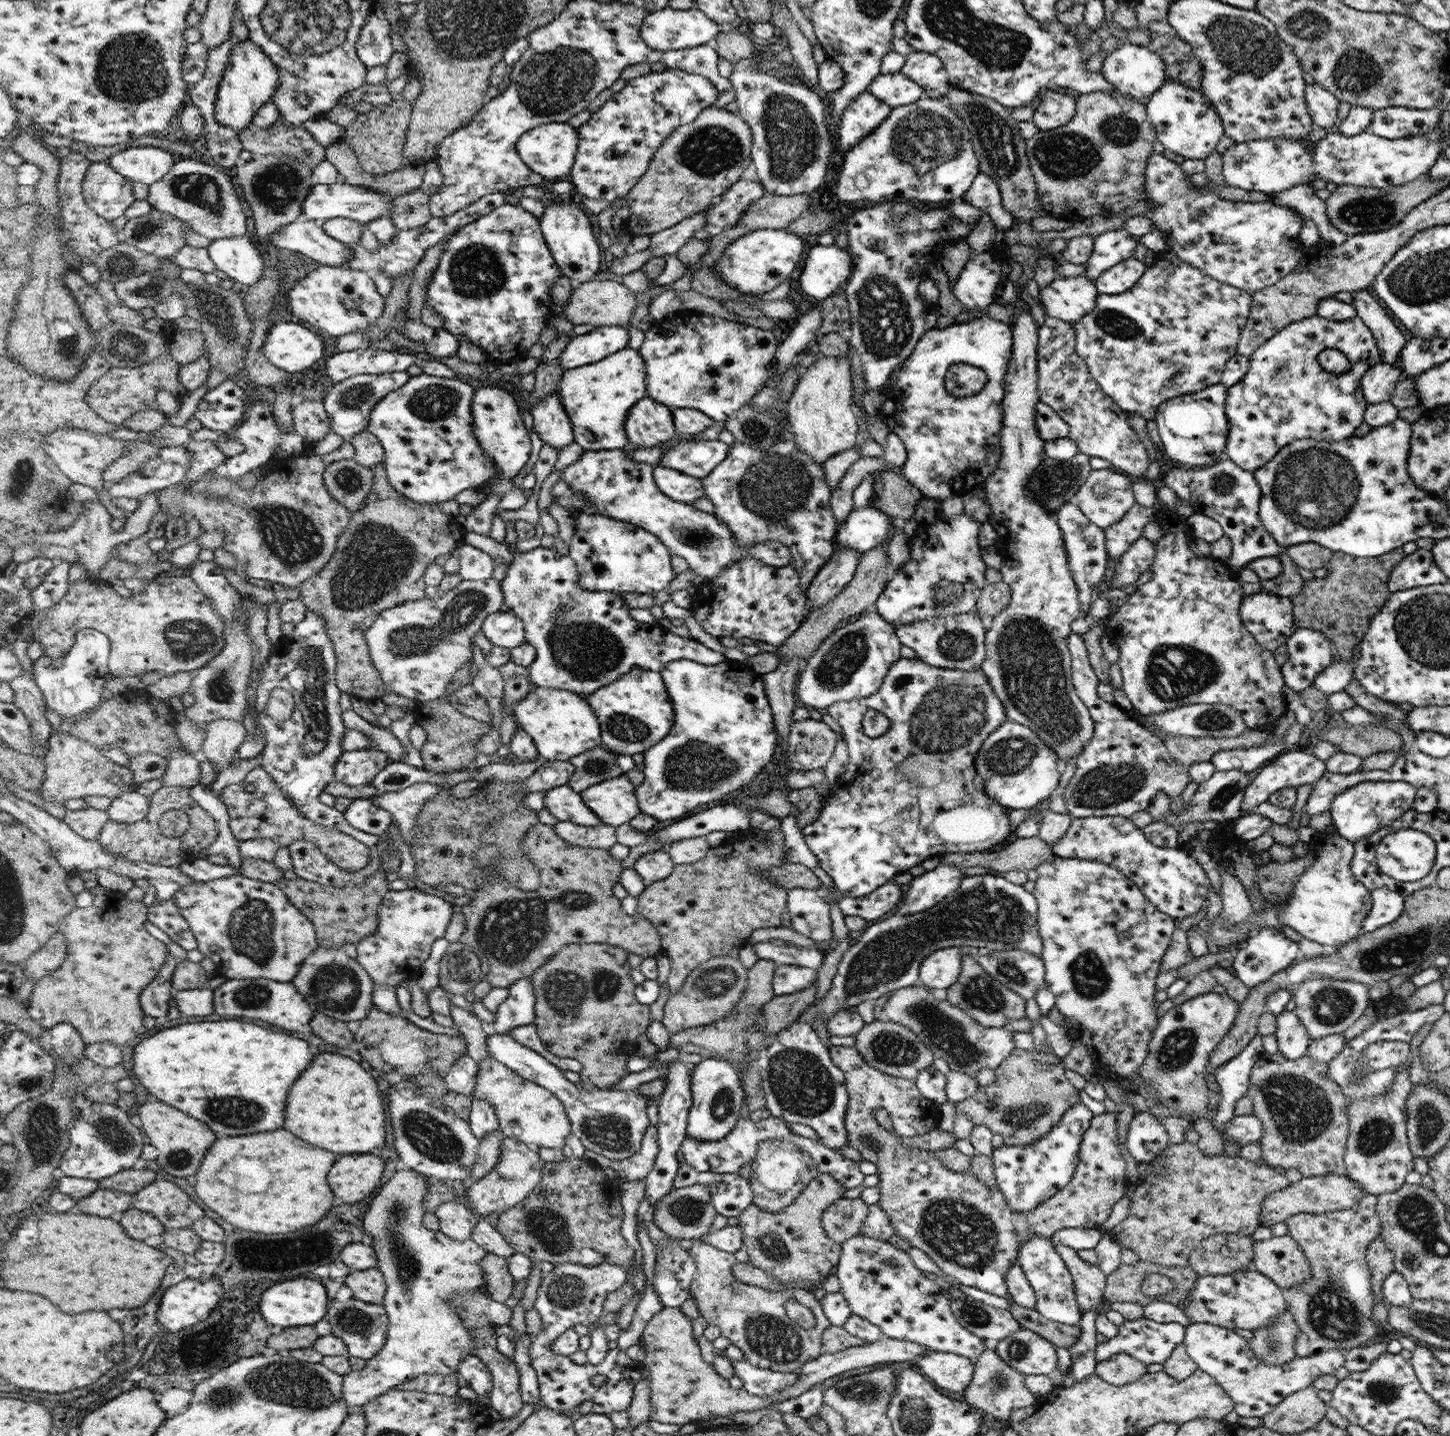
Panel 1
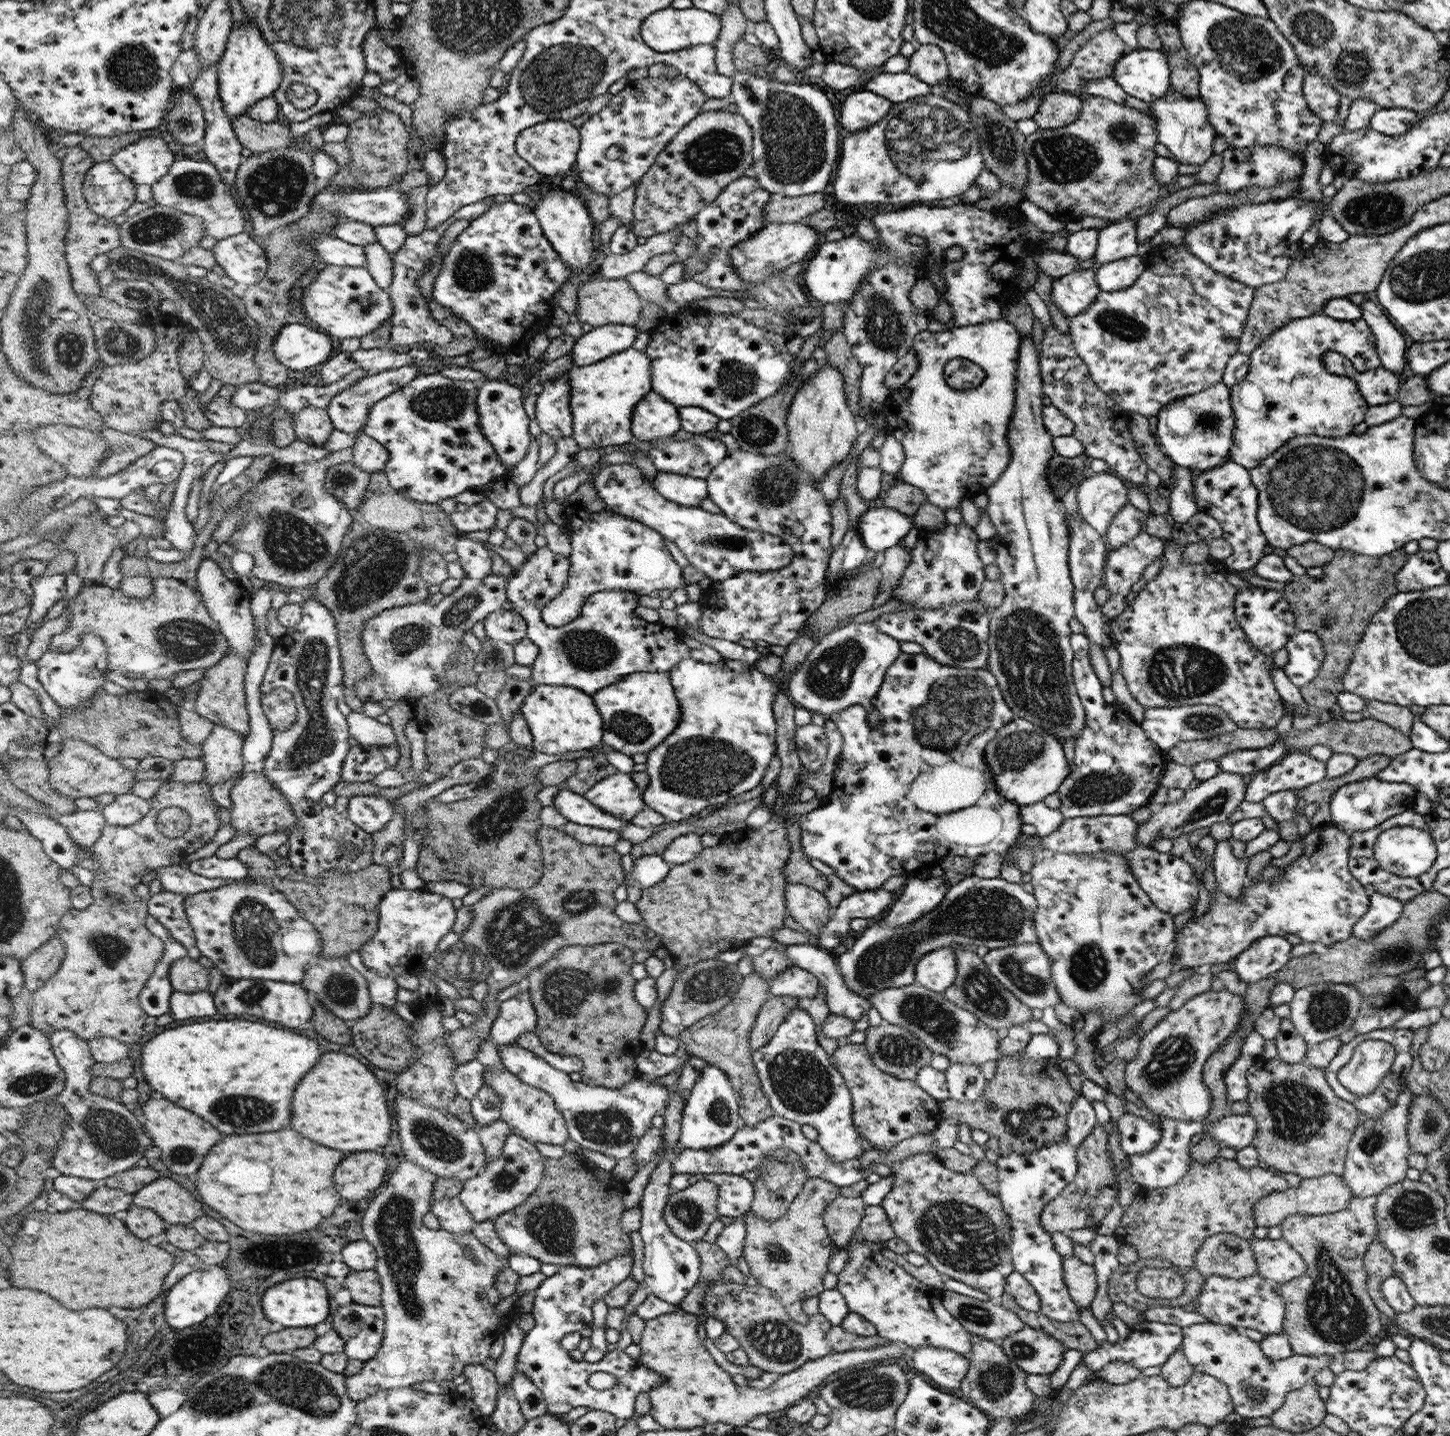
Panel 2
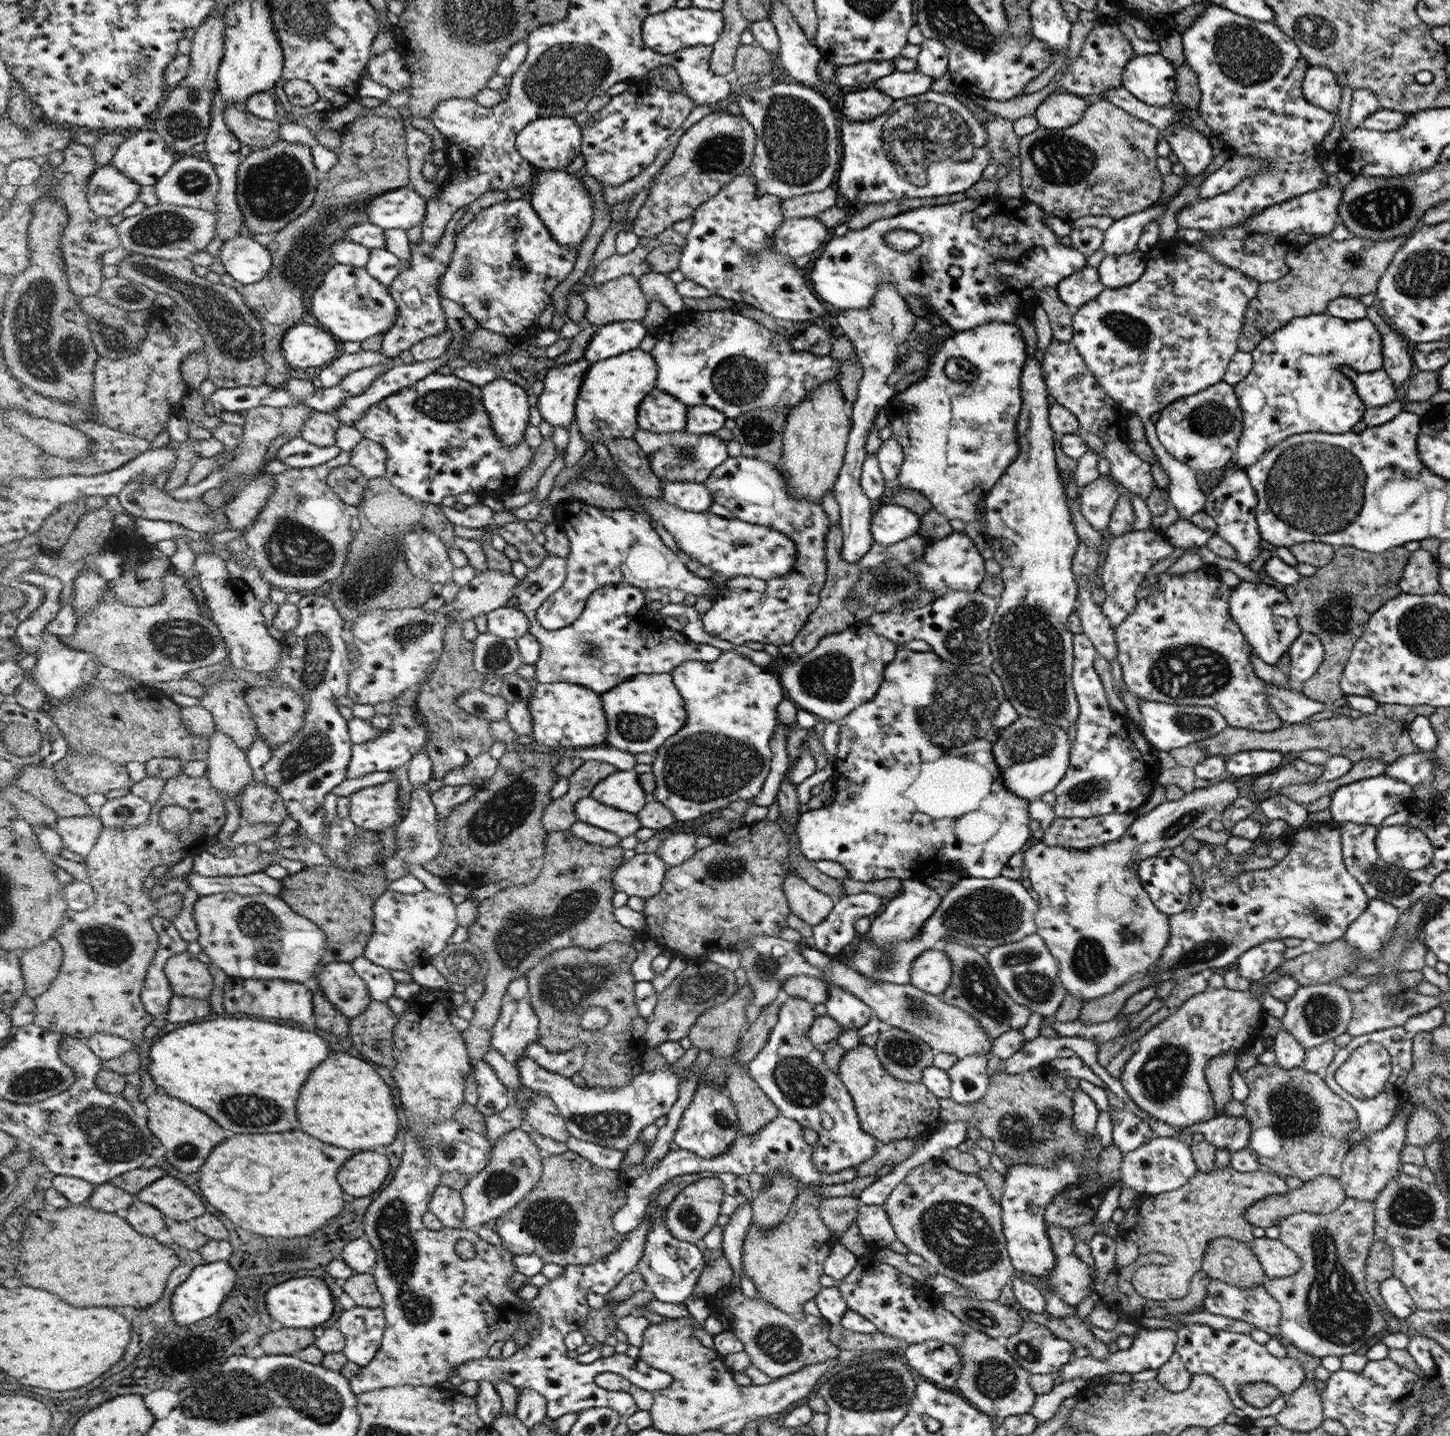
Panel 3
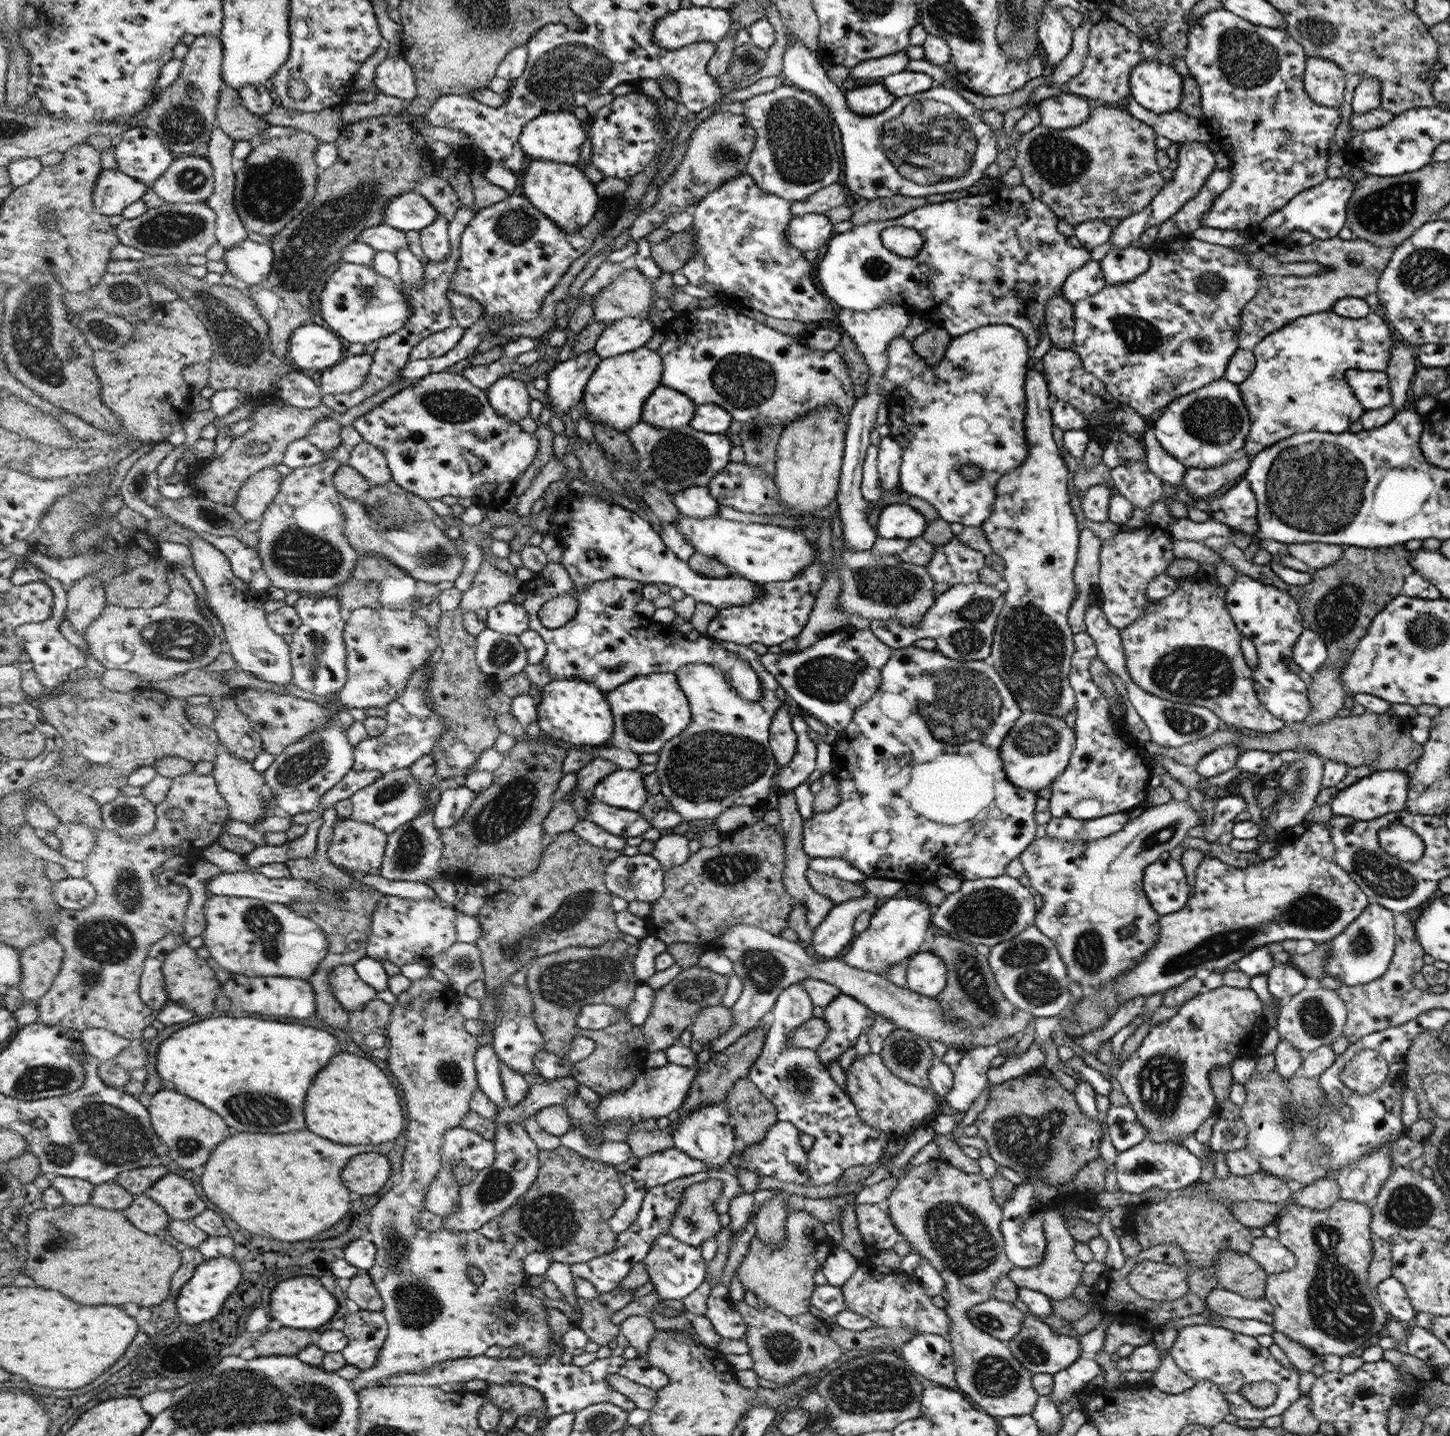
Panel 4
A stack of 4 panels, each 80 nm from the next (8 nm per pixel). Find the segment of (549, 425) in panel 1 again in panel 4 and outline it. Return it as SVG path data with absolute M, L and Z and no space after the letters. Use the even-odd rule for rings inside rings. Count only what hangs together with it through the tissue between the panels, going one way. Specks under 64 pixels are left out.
M589 350L567 361L546 366L543 371L548 381L545 395L550 402L546 406L561 418L573 406L578 407L587 382L601 360L593 350Z

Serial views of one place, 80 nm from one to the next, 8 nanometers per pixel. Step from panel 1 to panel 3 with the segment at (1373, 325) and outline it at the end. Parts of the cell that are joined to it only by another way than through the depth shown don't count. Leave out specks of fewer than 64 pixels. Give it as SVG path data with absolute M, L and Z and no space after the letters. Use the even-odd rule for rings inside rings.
M1368 306L1366 311L1368 311L1367 317L1376 325L1381 336L1383 369L1398 389L1410 378L1413 365L1413 358L1409 353L1410 344L1378 314L1374 306Z

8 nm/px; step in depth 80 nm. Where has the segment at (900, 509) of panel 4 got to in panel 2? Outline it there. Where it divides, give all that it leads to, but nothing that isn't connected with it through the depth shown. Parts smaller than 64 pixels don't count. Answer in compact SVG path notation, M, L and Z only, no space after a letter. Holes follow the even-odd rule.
M874 505L859 518L858 525L859 535L870 552L883 552L898 544L912 527L912 515Z

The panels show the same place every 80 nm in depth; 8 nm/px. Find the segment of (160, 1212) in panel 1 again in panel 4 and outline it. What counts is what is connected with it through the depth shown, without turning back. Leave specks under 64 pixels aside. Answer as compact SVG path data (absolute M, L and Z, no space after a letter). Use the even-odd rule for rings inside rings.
M167 1174L145 1194L159 1202L174 1220L195 1219L206 1210L194 1182L180 1174Z

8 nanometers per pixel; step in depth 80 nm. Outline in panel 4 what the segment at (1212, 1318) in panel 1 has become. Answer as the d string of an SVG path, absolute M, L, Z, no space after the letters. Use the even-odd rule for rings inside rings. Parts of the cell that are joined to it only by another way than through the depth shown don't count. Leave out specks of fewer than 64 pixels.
M1221 1287L1212 1289L1205 1301L1210 1314L1273 1324L1274 1309L1265 1298L1251 1299Z

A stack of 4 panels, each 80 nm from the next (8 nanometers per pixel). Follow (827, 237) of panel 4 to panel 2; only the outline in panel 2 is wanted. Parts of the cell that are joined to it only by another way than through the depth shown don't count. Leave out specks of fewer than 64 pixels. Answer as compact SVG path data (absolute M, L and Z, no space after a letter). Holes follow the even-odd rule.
M805 222L796 223L775 223L768 224L760 234L750 236L750 240L744 240L740 244L736 244L729 254L732 266L739 277L745 282L761 282L763 278L771 276L773 272L786 270L790 264L803 260L808 252L812 252L823 239L820 232L813 230L804 224Z

